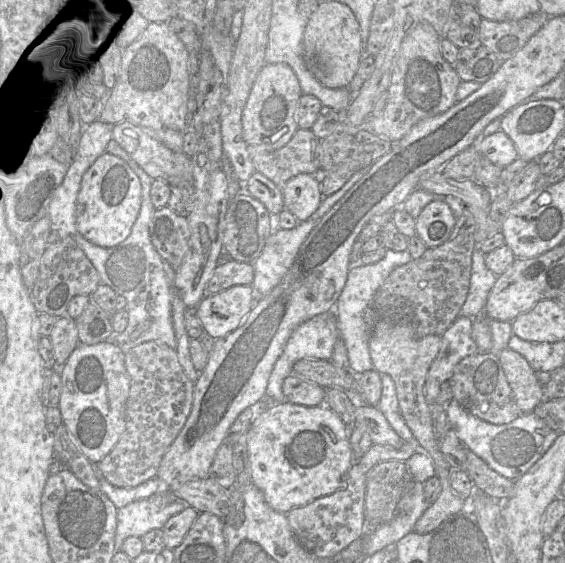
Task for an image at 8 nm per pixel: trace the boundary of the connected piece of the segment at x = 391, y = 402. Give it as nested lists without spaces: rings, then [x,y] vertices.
[[[381,374],[381,383],[381,396],[376,407],[404,442],[414,441],[413,434],[400,413],[395,384],[392,378],[387,374]]]

